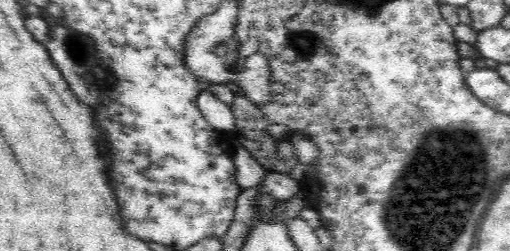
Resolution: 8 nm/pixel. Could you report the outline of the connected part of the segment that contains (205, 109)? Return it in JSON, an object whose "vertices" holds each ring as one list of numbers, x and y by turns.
{"vertices":[[204,87,198,95,199,111,208,124,220,134,229,134,235,127,235,116,230,106,222,103,207,87]]}

